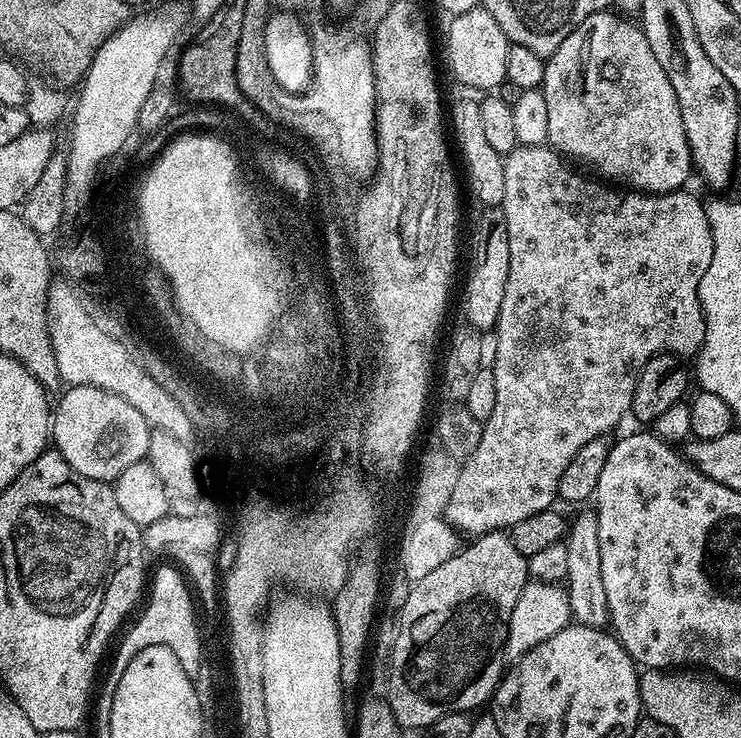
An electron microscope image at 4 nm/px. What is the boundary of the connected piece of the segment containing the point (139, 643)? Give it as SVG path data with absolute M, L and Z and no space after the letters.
M179 567L177 569L158 569L156 577L153 580L151 577L150 591L147 593L143 608L144 613L140 617L137 615L131 621L131 624L133 623L132 629L124 637L122 637L123 635L119 637L119 640L121 639L120 645L116 648L116 657L112 660L112 673L110 674L113 685L121 680L126 666L130 666L130 658L134 658L134 654L138 654L140 649L145 648L147 644L150 646L166 646L170 650L174 650L174 654L178 654L178 662L182 662L182 670L188 671L196 668L196 665L194 665L194 655L197 653L196 635L201 633L201 630L192 627L192 616L197 612L197 609L194 607L194 596L190 591L190 584L185 573Z

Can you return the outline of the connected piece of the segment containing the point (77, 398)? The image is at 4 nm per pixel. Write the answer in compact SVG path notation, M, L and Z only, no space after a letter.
M74 384L67 391L57 404L55 401L54 411L50 416L50 440L55 451L60 452L62 458L66 458L66 462L70 462L74 470L78 470L78 474L86 478L114 482L120 477L122 470L126 470L126 466L139 464L147 457L153 429L146 418L142 418L142 414L138 414L138 410L130 406L130 402L126 402L126 398L118 398L118 394L110 394L110 390L102 390L98 386Z

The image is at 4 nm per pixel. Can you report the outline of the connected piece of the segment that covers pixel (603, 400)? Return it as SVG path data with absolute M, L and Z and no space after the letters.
M522 144L504 156L506 170L506 194L502 211L506 222L506 234L510 242L510 274L506 278L506 294L502 294L502 310L494 329L496 335L496 357L490 361L494 374L494 414L483 421L481 441L474 450L461 474L455 480L454 494L447 497L443 515L457 533L468 538L484 536L488 532L511 530L516 523L540 511L551 509L557 503L556 487L562 478L562 470L594 438L611 433L611 428L632 411L632 399L640 372L650 358L671 354L681 358L695 357L700 351L706 326L703 308L699 300L699 283L714 255L714 238L707 220L705 201L689 190L678 192L638 192L621 190L607 183L595 184L579 176L573 165L551 146Z

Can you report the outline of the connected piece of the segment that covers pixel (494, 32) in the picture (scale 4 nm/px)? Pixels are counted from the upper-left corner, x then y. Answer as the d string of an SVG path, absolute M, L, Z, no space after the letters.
M483 6L474 10L466 10L466 14L458 14L447 21L448 37L444 40L444 48L448 51L448 68L452 76L460 84L468 88L477 88L480 94L488 94L499 84L506 81L506 54L508 39L502 34L502 26L494 22L494 18Z

